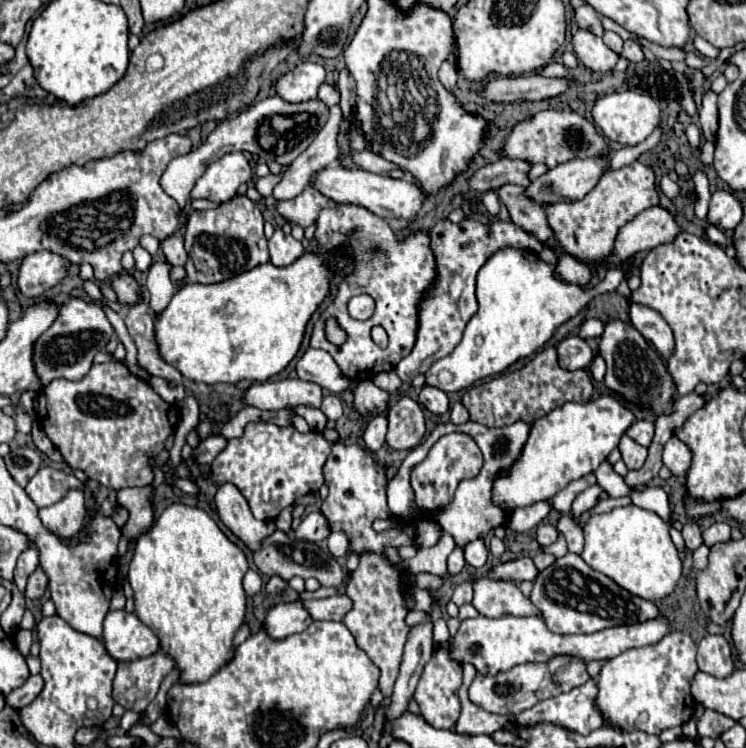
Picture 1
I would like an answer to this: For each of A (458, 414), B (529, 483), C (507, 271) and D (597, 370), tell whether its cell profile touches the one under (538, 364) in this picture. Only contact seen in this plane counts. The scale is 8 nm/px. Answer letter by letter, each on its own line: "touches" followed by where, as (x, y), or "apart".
A: touches (465, 409)
B: touches (562, 405)
C: touches (487, 378)
D: touches (589, 374)

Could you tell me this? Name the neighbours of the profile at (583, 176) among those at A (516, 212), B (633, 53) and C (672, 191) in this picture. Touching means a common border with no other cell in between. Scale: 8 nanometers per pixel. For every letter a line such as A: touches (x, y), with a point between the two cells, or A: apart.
A: touches (533, 198)
B: apart
C: apart

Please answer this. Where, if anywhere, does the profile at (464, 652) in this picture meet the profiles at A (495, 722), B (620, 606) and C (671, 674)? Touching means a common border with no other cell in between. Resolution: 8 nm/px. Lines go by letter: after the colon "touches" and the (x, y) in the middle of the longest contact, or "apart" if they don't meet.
A: touches (472, 664)
B: touches (596, 631)
C: touches (640, 647)

